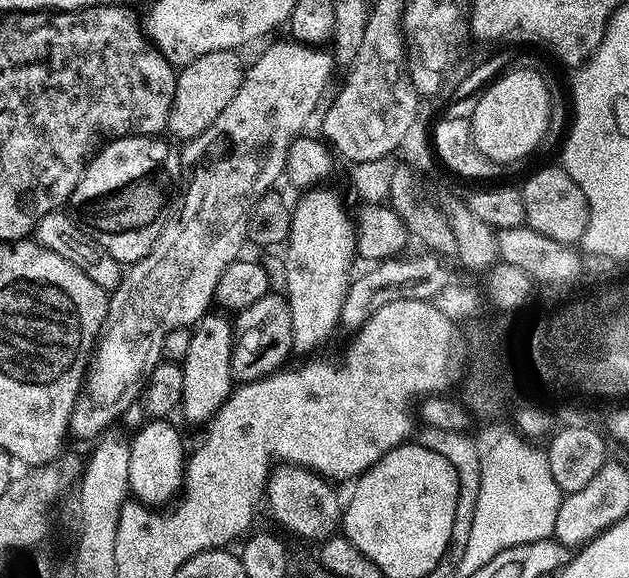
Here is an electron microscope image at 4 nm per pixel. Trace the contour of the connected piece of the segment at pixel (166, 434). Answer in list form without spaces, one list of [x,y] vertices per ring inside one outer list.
[[[160,417],[144,423],[132,435],[135,436],[130,436],[129,439],[130,492],[140,503],[159,505],[155,503],[169,502],[170,504],[180,494],[185,483],[185,451],[183,455],[183,439],[179,436],[178,429],[171,424],[171,421]]]

